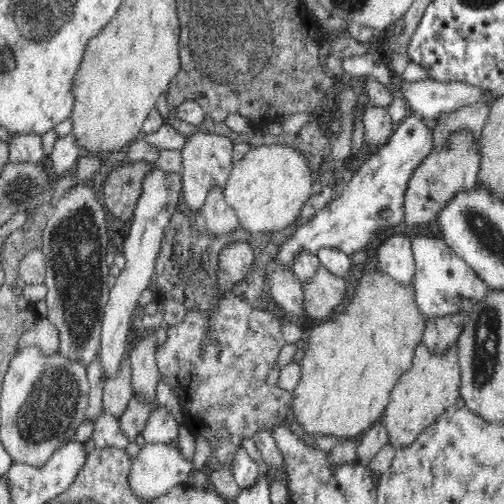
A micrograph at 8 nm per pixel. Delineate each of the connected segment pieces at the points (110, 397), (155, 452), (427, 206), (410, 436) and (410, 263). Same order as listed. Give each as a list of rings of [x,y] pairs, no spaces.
[[[128,355],[123,357],[120,371],[114,379],[109,379],[103,386],[103,412],[110,413],[112,417],[120,420],[133,398],[131,387],[131,364]]]
[[[166,441],[146,442],[132,459],[132,470],[128,474],[128,483],[135,496],[143,497],[143,500],[152,500],[158,496],[164,496],[171,488],[178,484],[189,483],[192,472],[192,462],[186,460],[179,448],[168,444]]]
[[[455,129],[444,145],[434,148],[422,161],[422,164],[415,168],[408,181],[403,200],[405,214],[403,222],[412,232],[416,232],[416,230],[420,232],[418,228],[434,224],[436,213],[452,200],[452,196],[456,196],[456,192],[473,188],[473,184],[477,183],[480,168],[479,158],[481,157],[479,143],[479,138],[476,138],[472,130]]]
[[[457,345],[449,346],[442,354],[434,354],[427,347],[418,346],[409,370],[392,389],[389,404],[379,421],[379,424],[388,431],[389,444],[394,449],[400,448],[401,445],[412,444],[438,416],[456,405],[460,397],[460,382]]]
[[[398,234],[390,236],[380,244],[376,256],[380,270],[400,284],[413,284],[415,262],[410,237]]]

